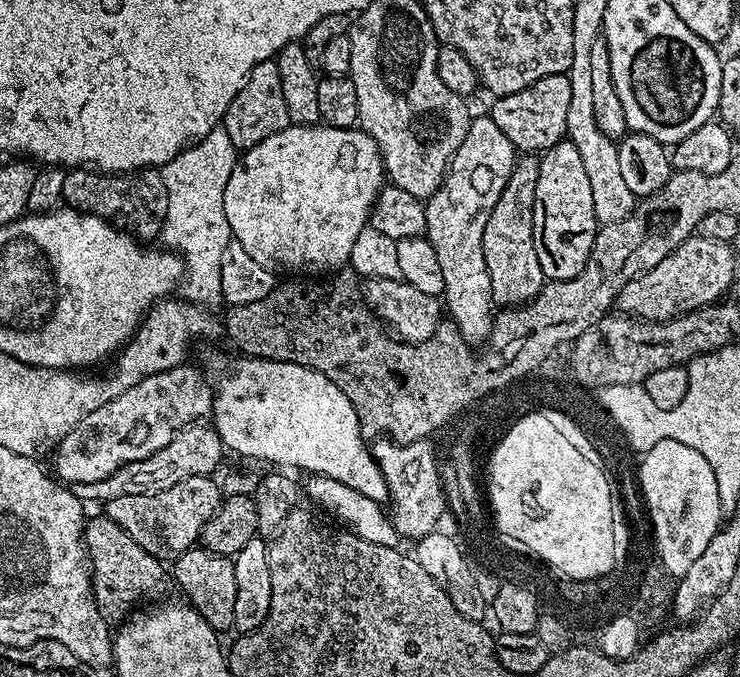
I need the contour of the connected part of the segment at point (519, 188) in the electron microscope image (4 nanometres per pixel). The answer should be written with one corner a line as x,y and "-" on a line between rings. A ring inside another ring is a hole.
524,154
519,157
506,182
506,190
494,202
490,218
486,222
486,234
482,234
482,254
488,257
490,270
490,290
492,302
496,306
523,305
532,300
542,290
546,277
538,262
538,250
534,250
534,190
538,190
538,170
540,161
535,155

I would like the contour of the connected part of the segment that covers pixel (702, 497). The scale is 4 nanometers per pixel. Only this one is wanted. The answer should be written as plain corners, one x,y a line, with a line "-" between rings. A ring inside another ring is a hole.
658,440
641,460
640,492
648,507
653,547
669,575
679,578
706,550
722,523
724,507
718,498
717,479
706,458
680,440

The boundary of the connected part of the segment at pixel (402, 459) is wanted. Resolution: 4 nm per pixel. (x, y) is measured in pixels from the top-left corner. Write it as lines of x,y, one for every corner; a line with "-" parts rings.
424,440
389,445
378,454
378,463
394,506
392,521
401,537
419,540
437,529
443,512
448,509
440,484
438,452
435,445

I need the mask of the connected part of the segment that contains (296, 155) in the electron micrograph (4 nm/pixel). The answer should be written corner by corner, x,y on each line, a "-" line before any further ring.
323,122
311,127
289,123
288,127
283,128
278,134
270,134
270,138
258,142
258,146
247,149
237,159
234,170
230,174
230,182
226,182
226,194
224,195
226,219
232,231
231,239
242,242
246,254
250,254
250,258
254,258
254,262
265,266
277,264
280,268
289,268
292,274
303,273
300,272
303,268
317,268
320,271
317,273
320,274
328,274
333,270
343,269
348,264
350,250
354,246
354,238
358,238
360,231
369,223
376,196
380,193
380,189
385,187
385,184
386,173
384,171
384,160
380,157
380,148
367,132
356,126
335,128

